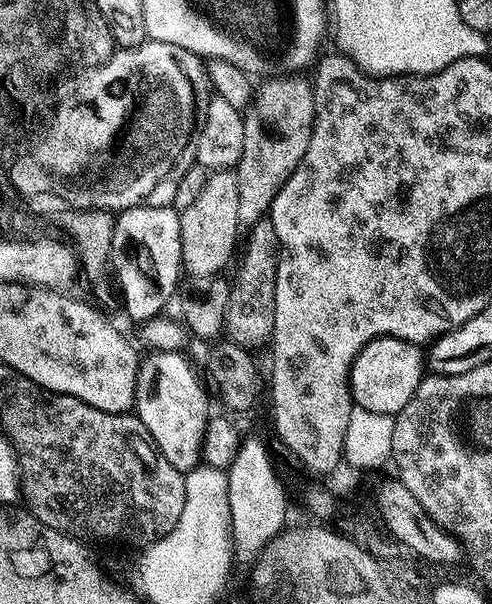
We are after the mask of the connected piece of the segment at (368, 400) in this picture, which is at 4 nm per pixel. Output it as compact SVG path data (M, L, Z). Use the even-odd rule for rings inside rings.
M376 338L359 352L349 373L353 405L367 412L395 416L415 396L423 377L423 350L420 345L398 338Z

